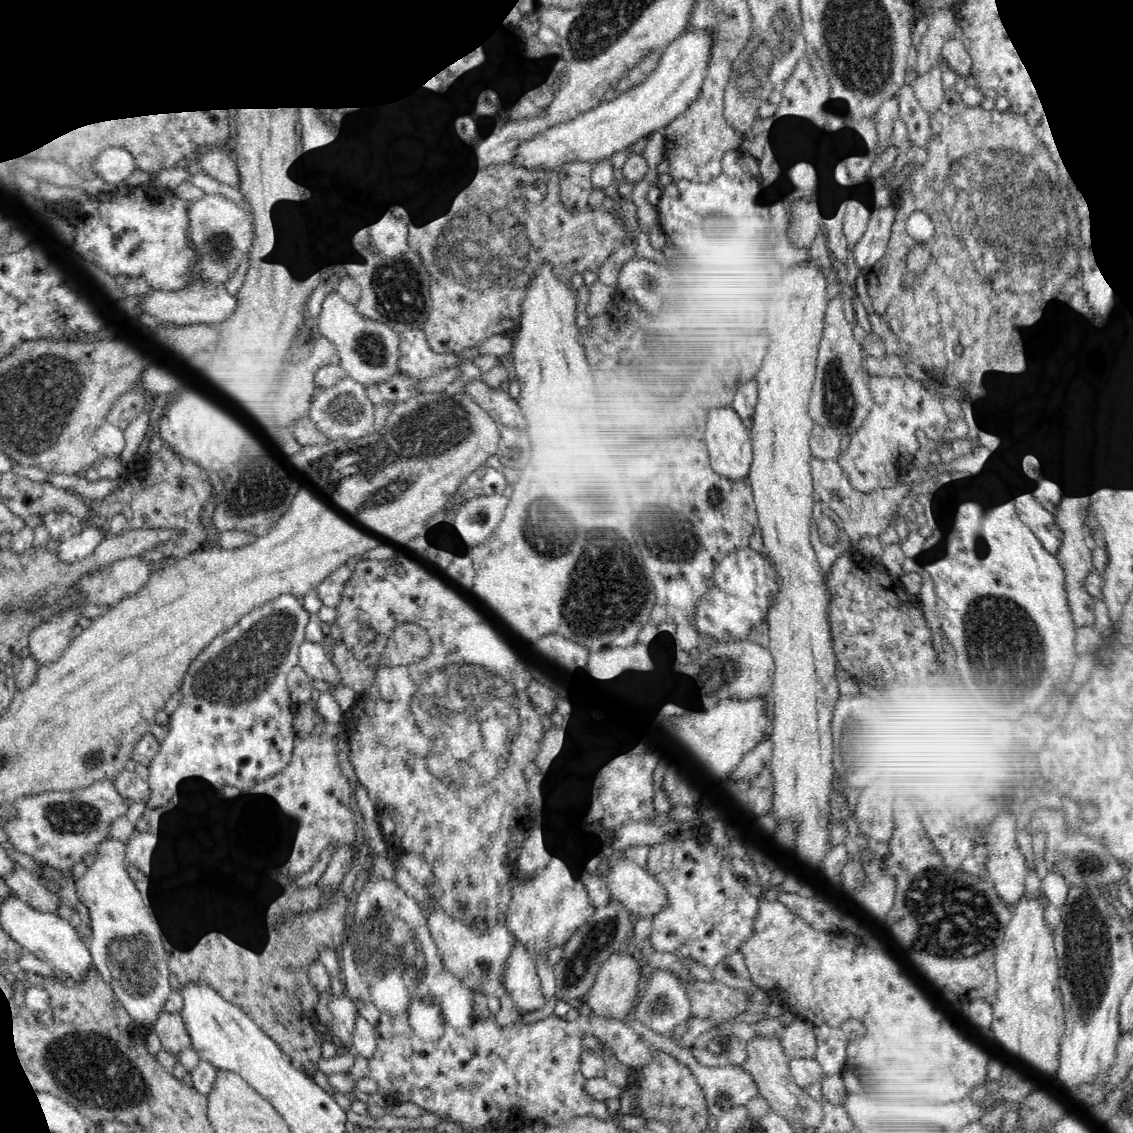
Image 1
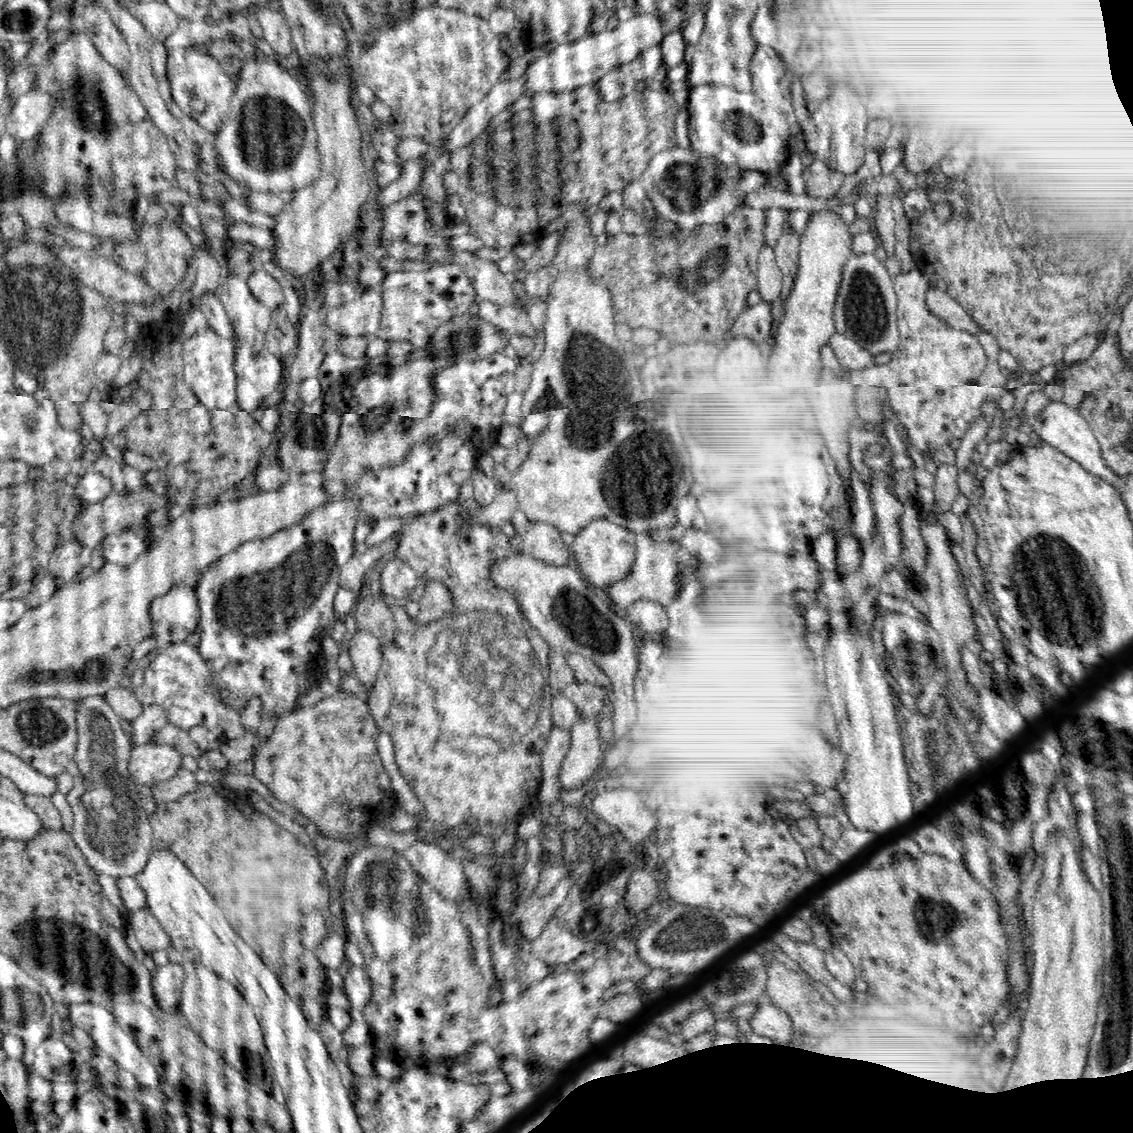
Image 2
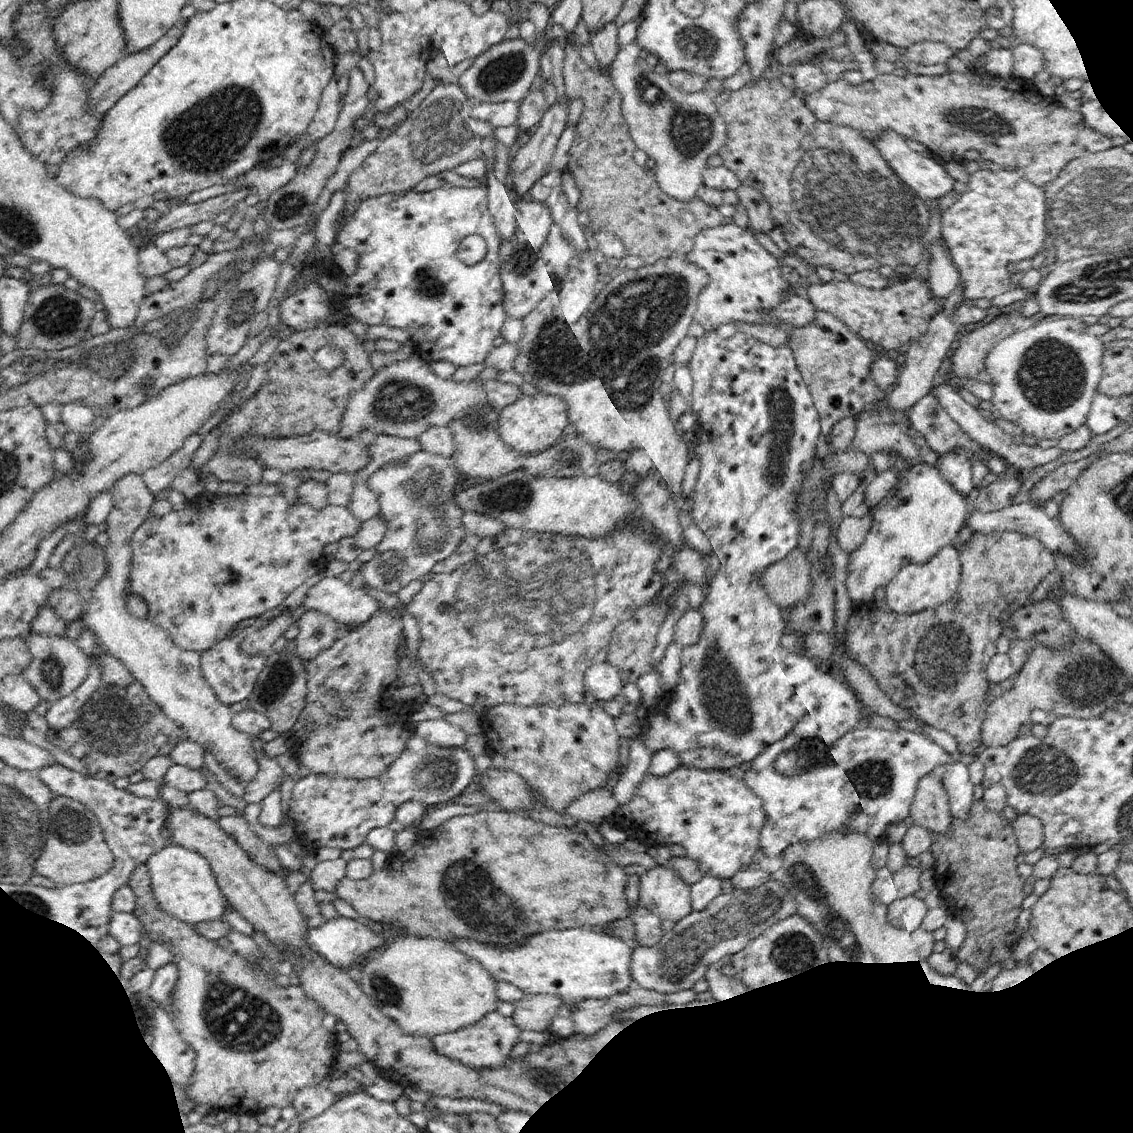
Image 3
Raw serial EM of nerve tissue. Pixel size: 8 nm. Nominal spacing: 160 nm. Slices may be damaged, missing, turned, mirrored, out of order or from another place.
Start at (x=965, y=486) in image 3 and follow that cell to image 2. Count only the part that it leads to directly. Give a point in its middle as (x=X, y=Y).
(x=266, y=289)

